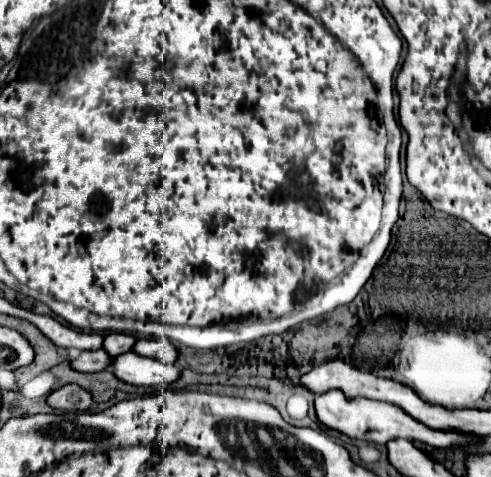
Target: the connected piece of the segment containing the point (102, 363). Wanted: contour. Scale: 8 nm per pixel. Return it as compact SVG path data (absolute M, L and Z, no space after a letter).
M100 348L100 350L82 352L80 358L72 360L70 364L72 364L72 368L78 370L78 372L102 372L102 370L108 370L108 368L110 368L112 360L114 360L114 358Z

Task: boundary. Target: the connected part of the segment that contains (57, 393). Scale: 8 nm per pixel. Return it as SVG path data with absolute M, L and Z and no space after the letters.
M66 384L58 390L54 390L50 396L48 396L48 404L56 410L72 410L72 412L84 412L92 406L94 398L88 390L76 386L76 384Z

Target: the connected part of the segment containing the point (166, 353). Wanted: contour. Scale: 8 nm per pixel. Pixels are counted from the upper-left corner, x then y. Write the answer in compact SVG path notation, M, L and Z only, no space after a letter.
M142 338L136 342L134 352L146 358L156 358L164 364L174 364L178 358L178 350L168 338Z

